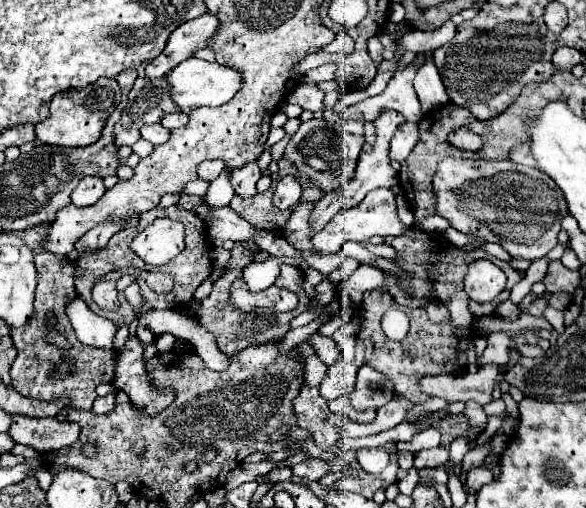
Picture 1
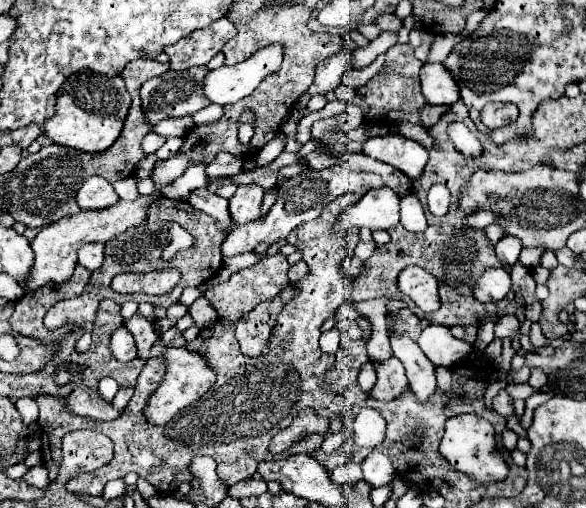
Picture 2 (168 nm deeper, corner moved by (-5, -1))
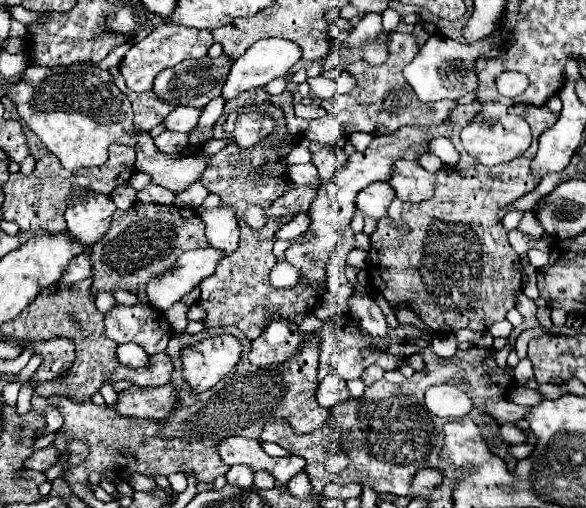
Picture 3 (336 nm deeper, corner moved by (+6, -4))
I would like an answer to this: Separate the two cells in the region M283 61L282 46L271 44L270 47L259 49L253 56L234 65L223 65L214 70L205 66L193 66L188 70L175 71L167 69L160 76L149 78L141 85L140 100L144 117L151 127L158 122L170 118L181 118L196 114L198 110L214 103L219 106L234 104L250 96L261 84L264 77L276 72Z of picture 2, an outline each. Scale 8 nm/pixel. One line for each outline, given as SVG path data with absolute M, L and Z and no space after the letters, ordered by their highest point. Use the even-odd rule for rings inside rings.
M271 44L270 47L259 49L258 52L255 52L247 60L243 60L243 62L238 62L234 65L223 65L206 72L201 85L201 94L204 95L204 99L210 100L210 103L218 104L219 106L225 107L234 104L237 100L250 96L264 80L264 77L278 70L282 61L282 46Z
M207 65L193 66L183 71L167 69L160 76L154 76L146 80L141 85L140 100L142 112L144 112L148 124L155 127L162 120L190 116L207 107L210 100L204 99L204 95L201 94L201 85L208 71Z

